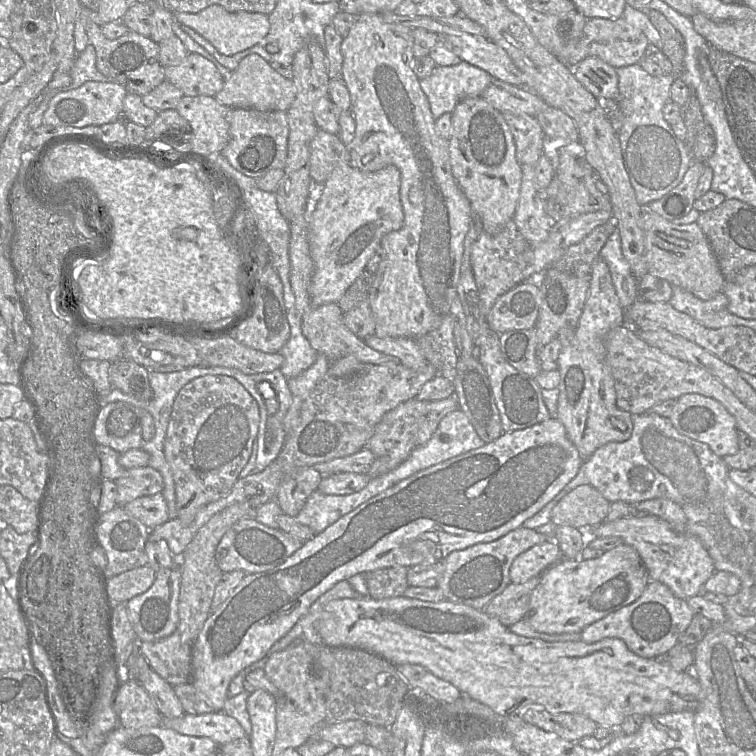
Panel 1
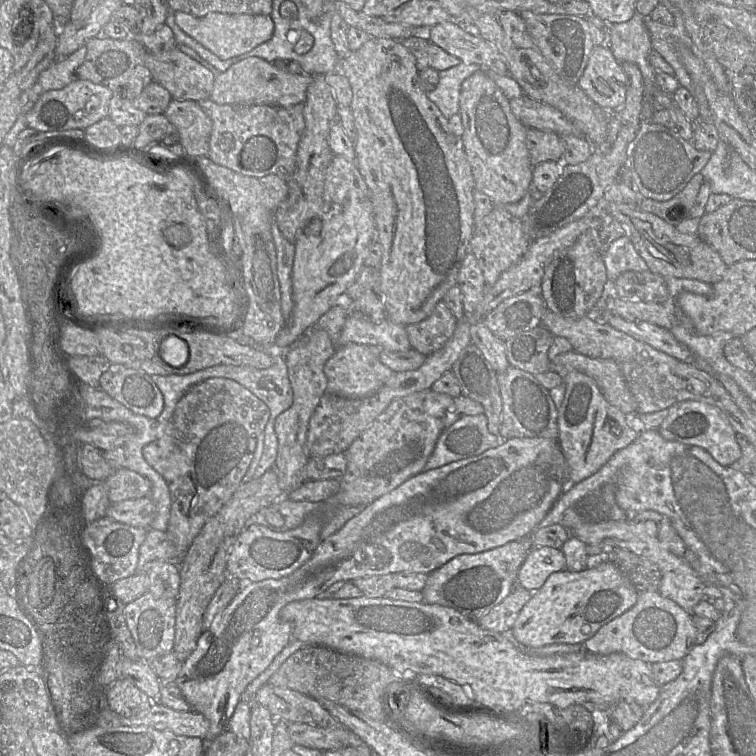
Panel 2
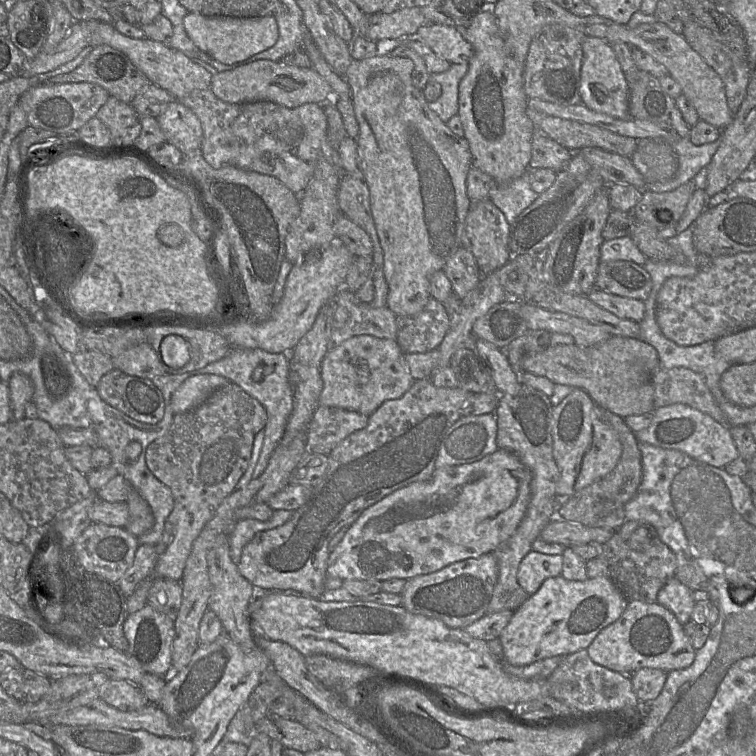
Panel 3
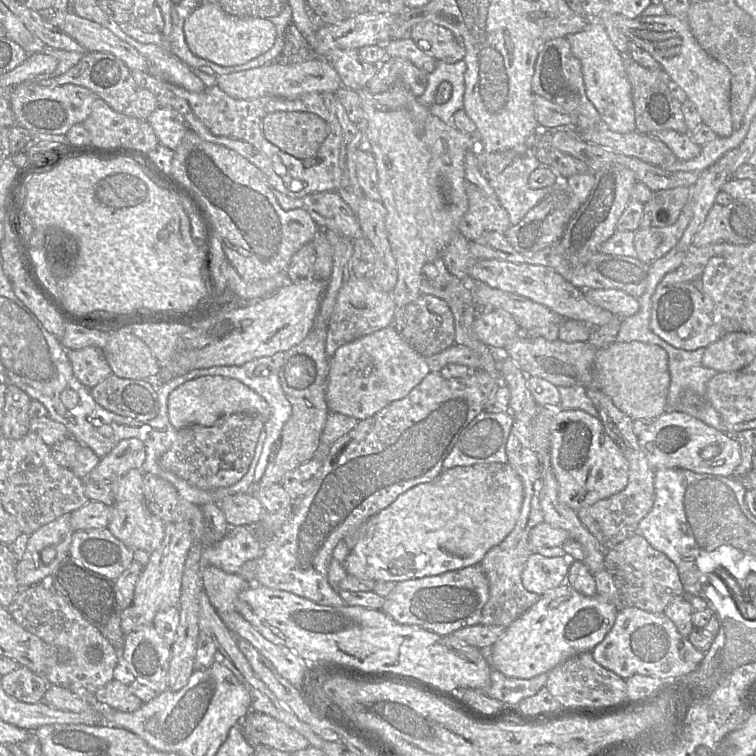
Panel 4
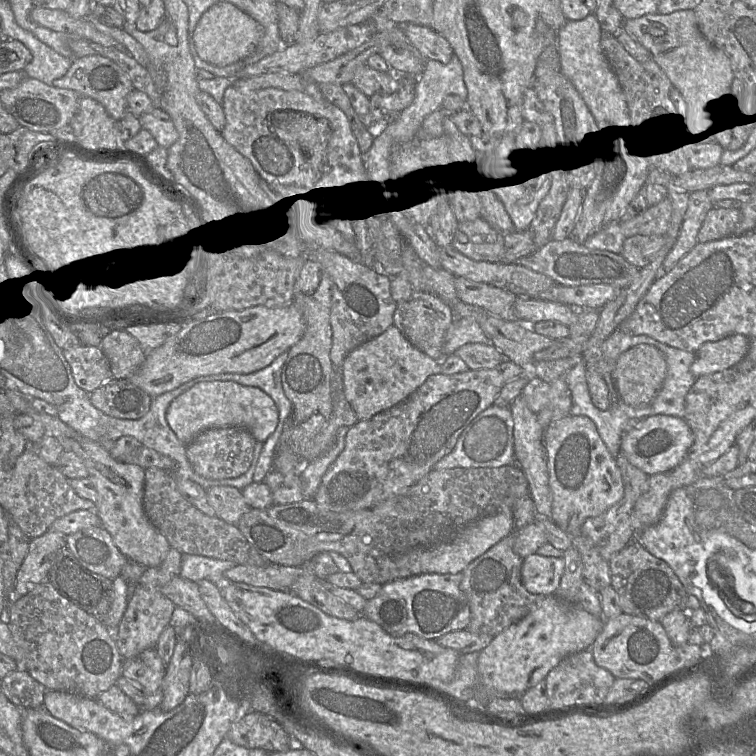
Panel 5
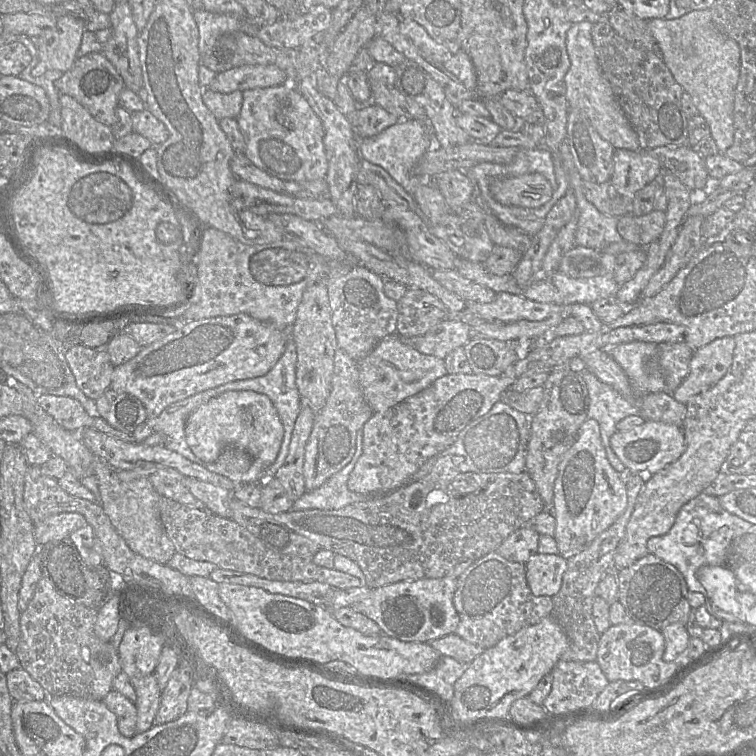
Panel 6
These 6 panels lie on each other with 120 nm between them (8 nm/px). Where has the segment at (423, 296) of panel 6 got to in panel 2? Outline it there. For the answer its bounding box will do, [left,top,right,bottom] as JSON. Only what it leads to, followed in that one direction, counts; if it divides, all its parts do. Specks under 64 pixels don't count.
[405,301,457,356]

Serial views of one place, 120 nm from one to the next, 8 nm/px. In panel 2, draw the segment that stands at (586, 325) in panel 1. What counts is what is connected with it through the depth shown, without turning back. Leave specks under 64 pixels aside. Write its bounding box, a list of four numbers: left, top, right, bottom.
[557,371,638,484]

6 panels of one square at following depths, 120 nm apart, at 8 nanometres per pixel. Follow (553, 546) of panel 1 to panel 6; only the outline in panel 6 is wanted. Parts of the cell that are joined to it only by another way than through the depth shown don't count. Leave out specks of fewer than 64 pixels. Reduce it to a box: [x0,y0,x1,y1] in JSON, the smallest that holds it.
[525,554,567,596]

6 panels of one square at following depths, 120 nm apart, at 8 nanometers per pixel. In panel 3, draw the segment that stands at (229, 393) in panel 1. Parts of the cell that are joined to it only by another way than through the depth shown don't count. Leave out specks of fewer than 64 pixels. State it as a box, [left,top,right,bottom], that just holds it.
[127,382,266,614]

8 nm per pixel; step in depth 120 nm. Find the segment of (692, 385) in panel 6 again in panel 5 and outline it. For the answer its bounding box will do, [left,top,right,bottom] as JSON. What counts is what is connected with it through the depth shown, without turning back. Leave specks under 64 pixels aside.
[691,334,750,378]

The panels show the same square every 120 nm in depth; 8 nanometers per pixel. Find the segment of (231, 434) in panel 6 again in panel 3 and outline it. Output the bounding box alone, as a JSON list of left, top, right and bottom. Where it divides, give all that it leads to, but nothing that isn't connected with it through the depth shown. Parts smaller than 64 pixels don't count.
[172,374,230,414]

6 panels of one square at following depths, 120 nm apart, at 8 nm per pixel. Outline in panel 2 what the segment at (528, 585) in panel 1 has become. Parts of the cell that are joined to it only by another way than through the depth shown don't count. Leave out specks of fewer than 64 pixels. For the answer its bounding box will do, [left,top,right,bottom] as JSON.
[477,586,532,633]

